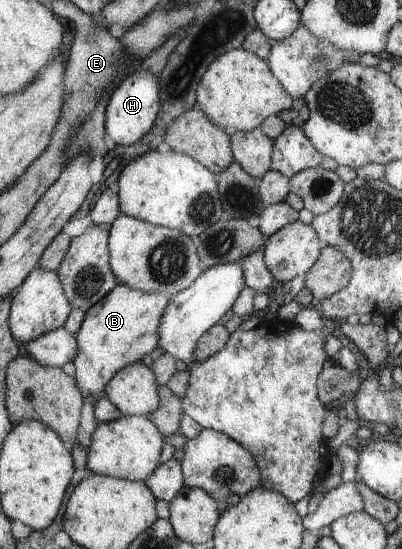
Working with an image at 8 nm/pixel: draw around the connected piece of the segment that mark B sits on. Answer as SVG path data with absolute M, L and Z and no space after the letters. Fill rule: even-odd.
M119 285L85 312L84 320L75 334L78 355L71 360L76 366L76 380L84 399L96 402L104 397L108 384L118 372L131 364L142 362L146 354L150 355L158 348L159 326L171 296Z

